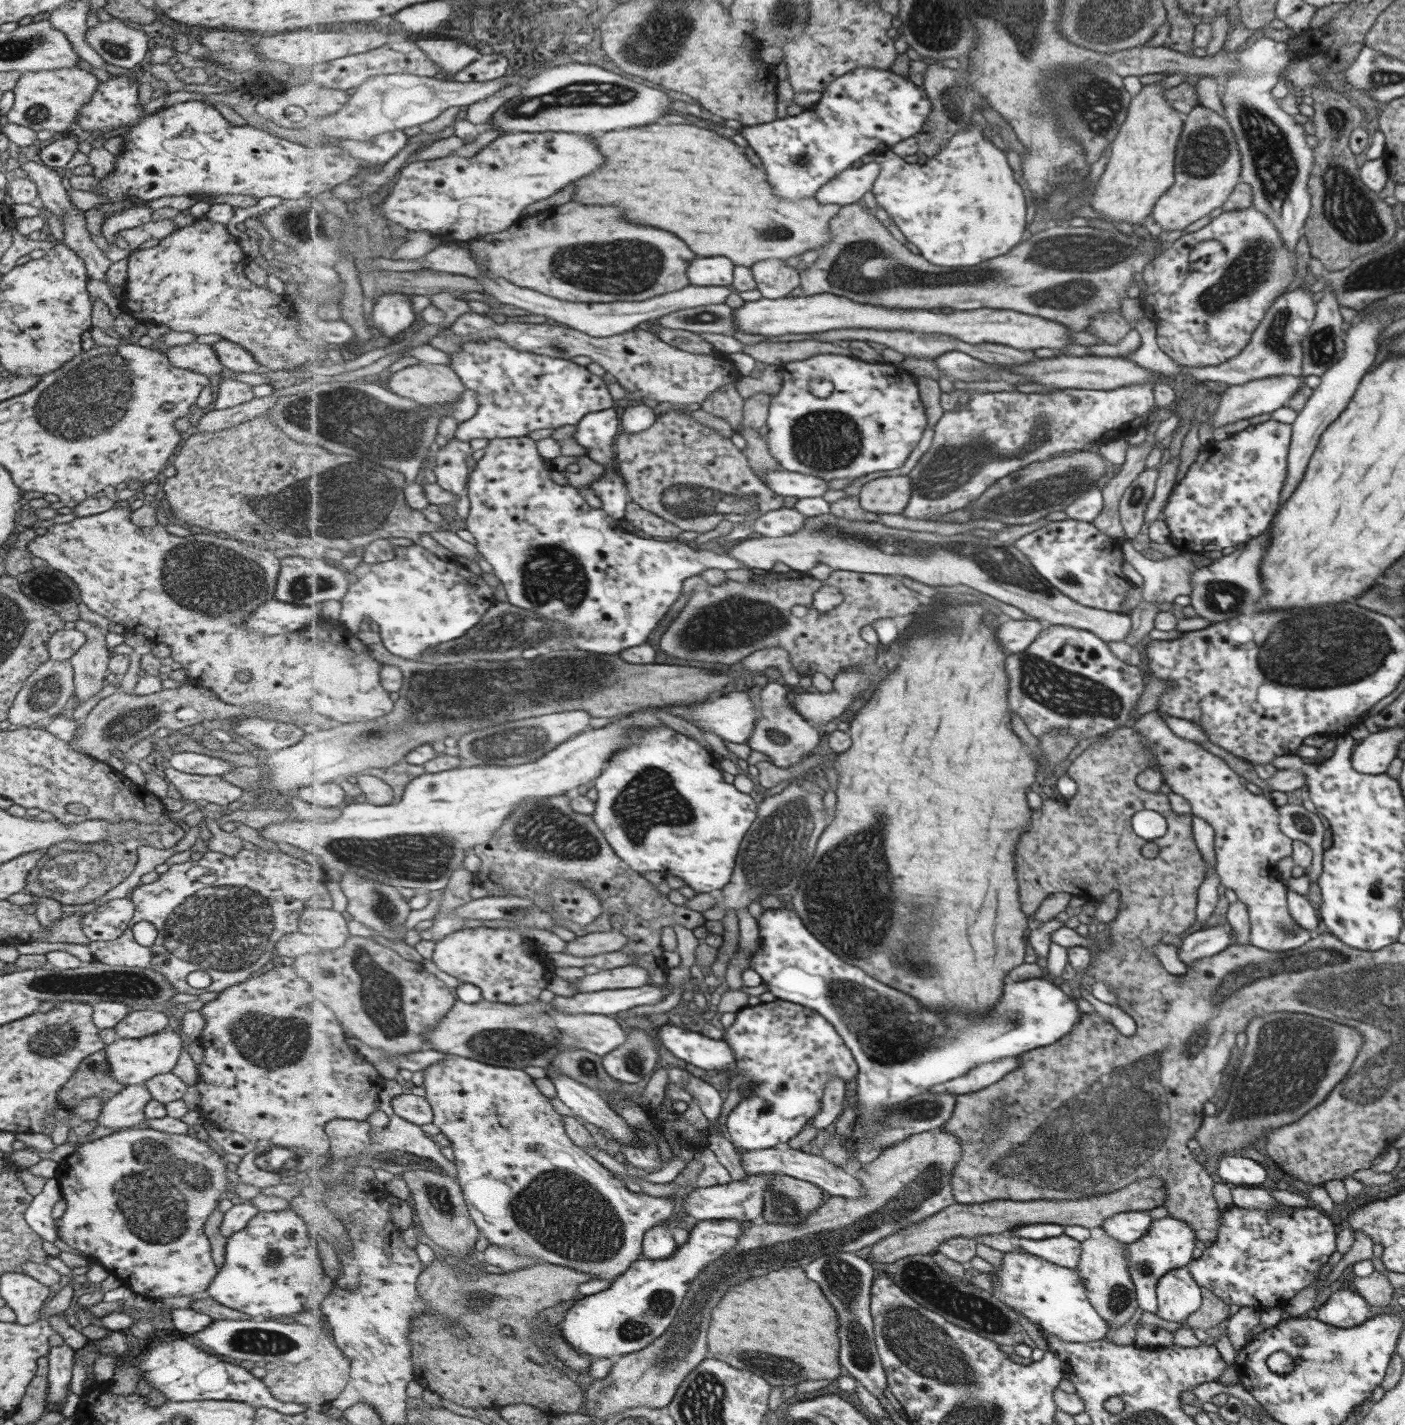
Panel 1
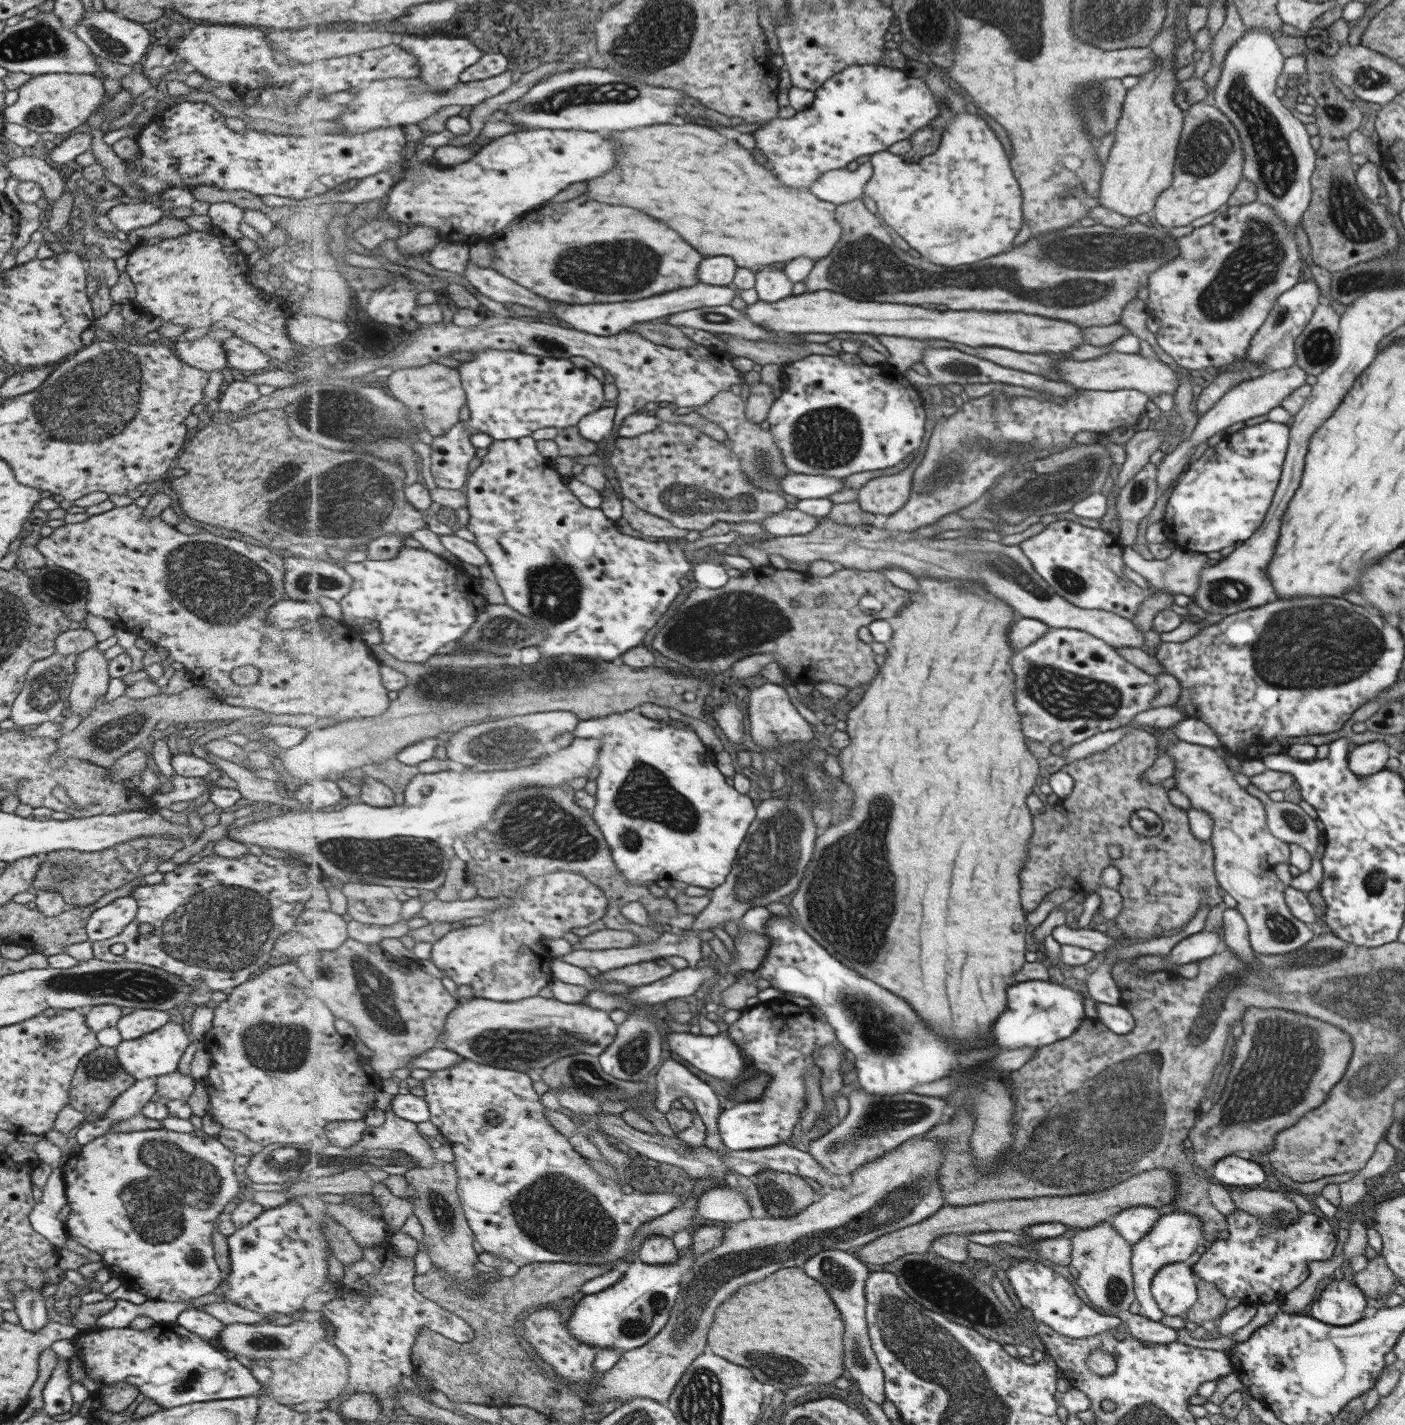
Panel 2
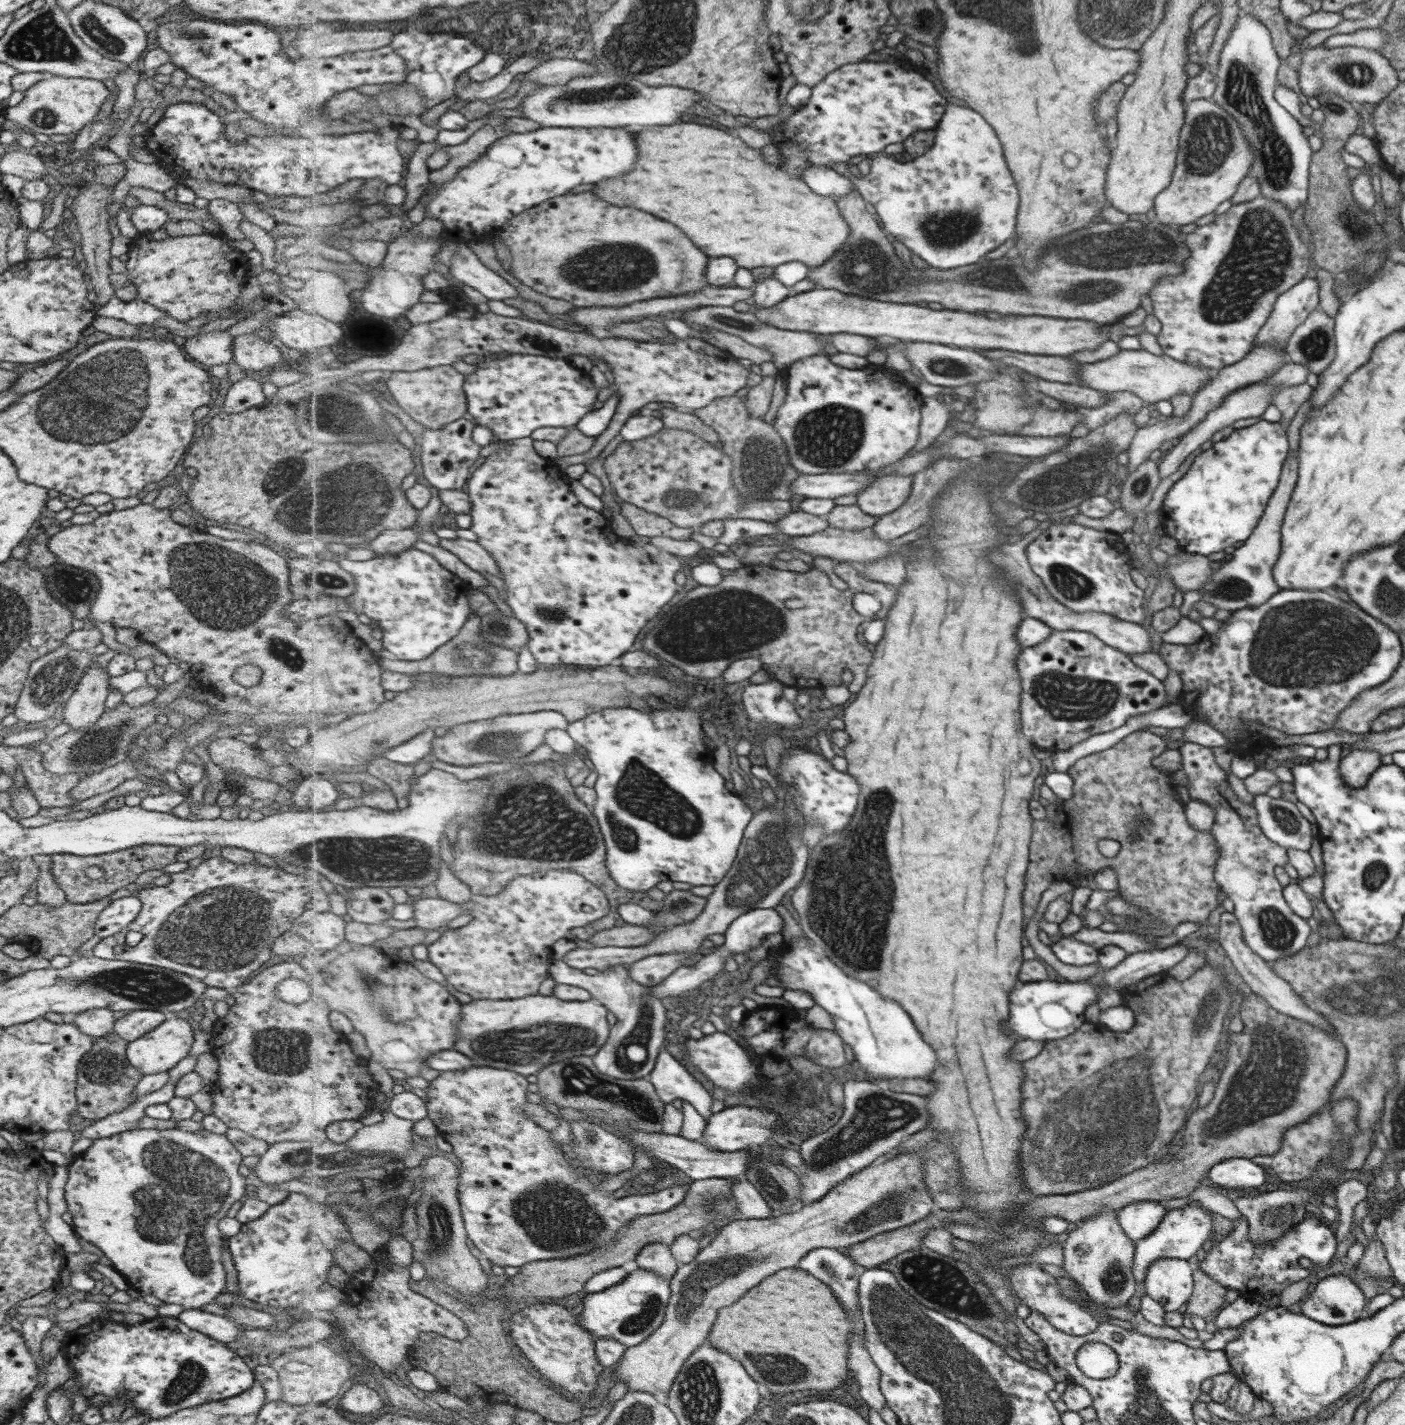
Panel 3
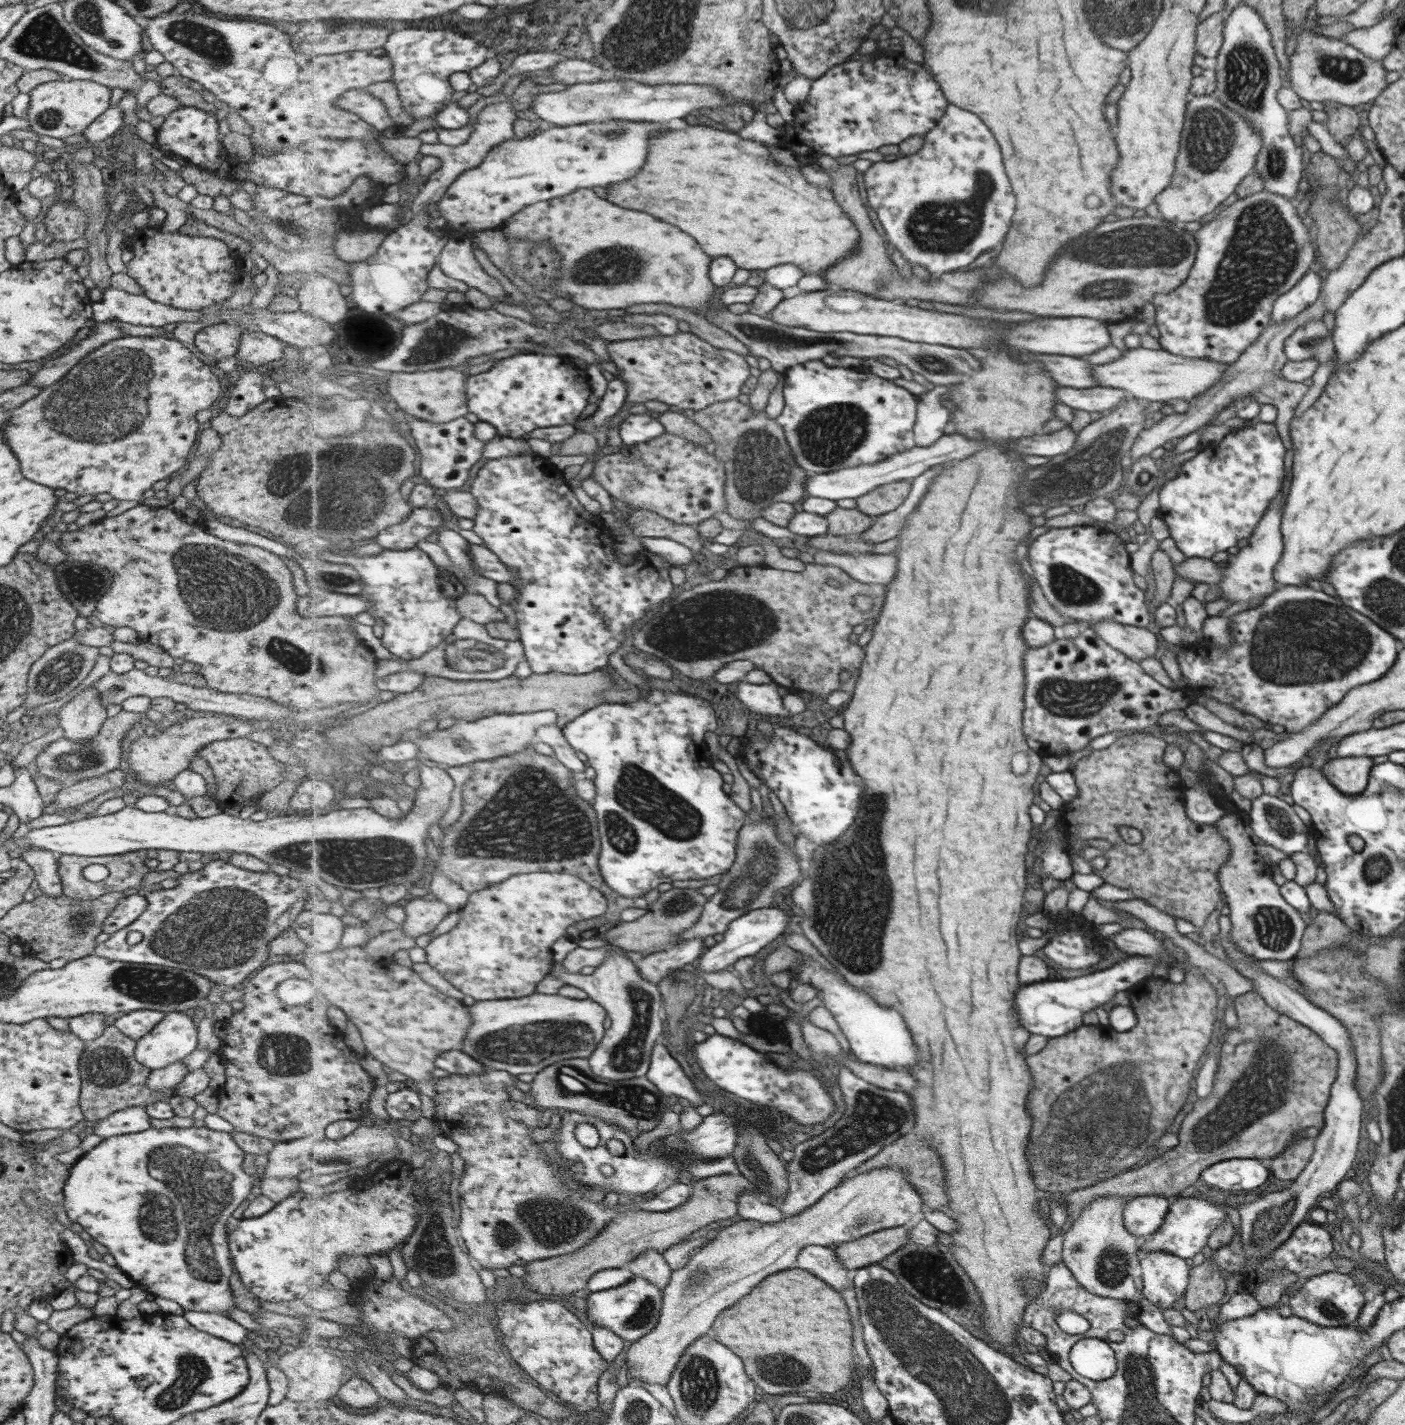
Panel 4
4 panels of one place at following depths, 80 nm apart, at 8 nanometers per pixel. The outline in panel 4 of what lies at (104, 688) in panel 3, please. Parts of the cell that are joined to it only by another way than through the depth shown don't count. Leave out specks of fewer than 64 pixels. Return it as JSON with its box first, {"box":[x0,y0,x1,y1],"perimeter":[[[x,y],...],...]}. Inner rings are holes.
{"box":[59,683,107,743],"perimeter":[[[94,683],[59,709],[59,726],[64,729],[64,737],[80,743],[93,741],[107,718],[106,706]]]}

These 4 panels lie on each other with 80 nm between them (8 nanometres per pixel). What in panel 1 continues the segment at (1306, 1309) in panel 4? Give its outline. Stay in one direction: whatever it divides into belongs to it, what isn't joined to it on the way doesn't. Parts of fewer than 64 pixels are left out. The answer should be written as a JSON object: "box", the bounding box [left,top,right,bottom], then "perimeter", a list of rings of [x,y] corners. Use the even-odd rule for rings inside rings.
{"box":[1317,1289,1370,1328],"perimeter":[[[1342,1289],[1333,1293],[1317,1311],[1318,1320],[1336,1328],[1360,1326],[1368,1320],[1370,1314],[1370,1308],[1364,1304],[1364,1297],[1360,1293]]]}

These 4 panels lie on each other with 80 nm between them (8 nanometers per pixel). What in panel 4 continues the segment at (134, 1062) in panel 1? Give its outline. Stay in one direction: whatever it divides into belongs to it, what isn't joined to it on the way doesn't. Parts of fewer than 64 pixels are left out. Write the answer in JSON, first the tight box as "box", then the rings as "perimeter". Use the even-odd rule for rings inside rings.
{"box":[134,1012,198,1070],"perimeter":[[[170,1012],[151,1031],[136,1041],[134,1059],[142,1067],[156,1070],[178,1061],[198,1047],[198,1028],[182,1012]]]}

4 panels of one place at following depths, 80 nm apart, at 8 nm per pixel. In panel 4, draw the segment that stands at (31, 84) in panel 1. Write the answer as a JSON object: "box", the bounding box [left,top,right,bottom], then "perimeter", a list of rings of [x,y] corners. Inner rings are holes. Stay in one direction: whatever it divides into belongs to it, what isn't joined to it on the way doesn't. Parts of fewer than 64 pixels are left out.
{"box":[27,78,111,139],"perimeter":[[[65,78],[40,84],[30,92],[30,105],[27,110],[30,129],[38,135],[57,139],[82,135],[84,130],[111,106],[111,95],[109,88],[98,82],[90,82],[90,80]]]}

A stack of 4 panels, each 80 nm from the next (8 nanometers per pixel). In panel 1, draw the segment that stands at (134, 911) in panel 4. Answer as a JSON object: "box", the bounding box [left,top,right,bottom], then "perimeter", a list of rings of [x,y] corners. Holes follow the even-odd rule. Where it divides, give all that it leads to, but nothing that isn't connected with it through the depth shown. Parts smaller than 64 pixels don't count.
{"box":[81,896,135,941],"perimeter":[[[127,896],[116,898],[83,915],[81,927],[90,941],[112,941],[125,933],[135,911]]]}

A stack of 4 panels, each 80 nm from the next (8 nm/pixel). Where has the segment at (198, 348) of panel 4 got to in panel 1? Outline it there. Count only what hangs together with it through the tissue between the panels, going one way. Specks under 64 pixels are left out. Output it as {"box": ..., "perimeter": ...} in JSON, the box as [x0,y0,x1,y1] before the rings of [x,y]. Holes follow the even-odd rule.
{"box":[165,342,224,376],"perimeter":[[[194,342],[168,347],[165,355],[176,368],[185,368],[208,376],[218,374],[224,368],[212,345],[208,344]]]}

